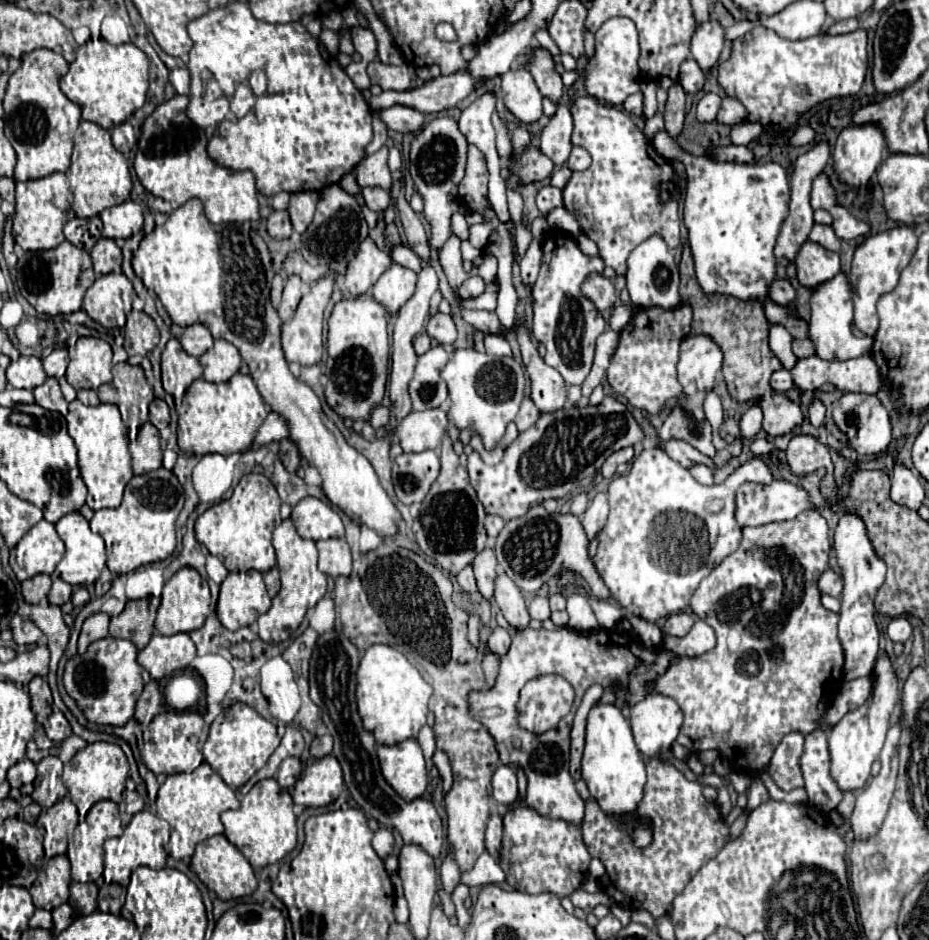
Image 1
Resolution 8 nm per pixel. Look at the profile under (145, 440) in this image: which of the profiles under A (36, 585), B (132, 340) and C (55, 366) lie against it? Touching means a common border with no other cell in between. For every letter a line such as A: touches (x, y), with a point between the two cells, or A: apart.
A: apart
B: apart
C: apart

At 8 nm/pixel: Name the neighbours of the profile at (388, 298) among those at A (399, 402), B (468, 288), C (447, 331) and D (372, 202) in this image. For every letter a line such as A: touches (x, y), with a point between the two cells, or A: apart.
A: touches (410, 297)
B: apart
C: apart
D: apart

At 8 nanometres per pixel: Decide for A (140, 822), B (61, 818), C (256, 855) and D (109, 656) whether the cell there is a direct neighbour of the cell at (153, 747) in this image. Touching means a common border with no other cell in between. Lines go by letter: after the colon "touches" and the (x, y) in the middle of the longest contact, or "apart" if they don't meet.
A: apart
B: apart
C: apart
D: apart

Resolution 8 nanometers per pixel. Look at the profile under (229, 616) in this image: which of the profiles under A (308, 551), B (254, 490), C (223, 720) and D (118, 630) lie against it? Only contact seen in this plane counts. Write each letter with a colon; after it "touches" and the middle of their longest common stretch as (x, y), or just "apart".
A: touches (265, 612)
B: touches (247, 570)
C: apart
D: apart

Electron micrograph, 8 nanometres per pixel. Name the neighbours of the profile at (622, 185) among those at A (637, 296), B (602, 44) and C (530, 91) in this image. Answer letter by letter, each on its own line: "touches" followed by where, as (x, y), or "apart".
A: touches (641, 242)
B: touches (603, 100)
C: apart

